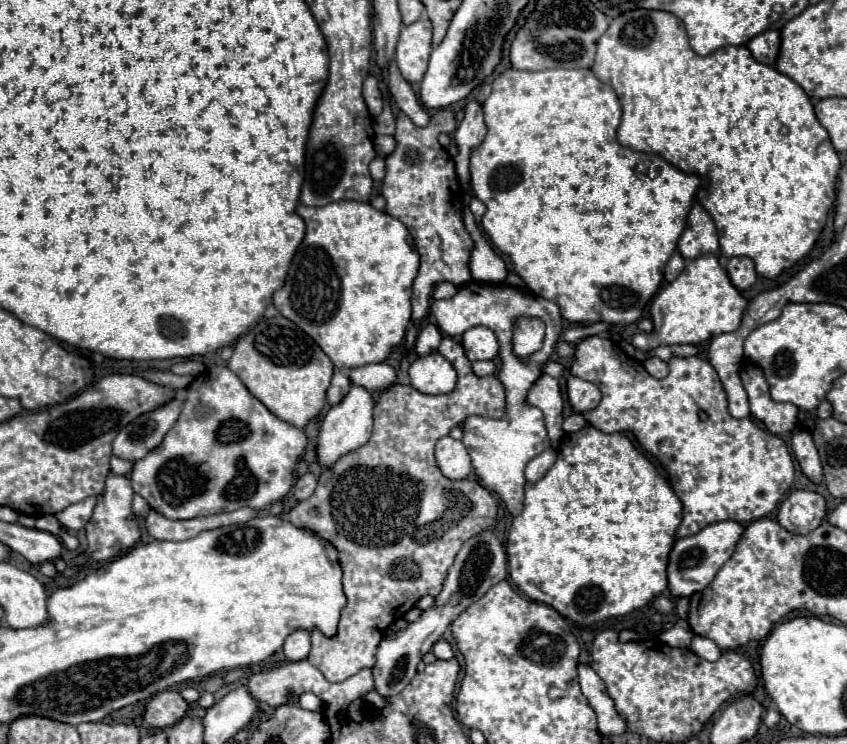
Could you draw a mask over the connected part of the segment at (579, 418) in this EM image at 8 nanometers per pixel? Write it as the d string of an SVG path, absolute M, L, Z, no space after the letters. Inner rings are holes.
M573 413L573 415L565 417L562 428L566 434L571 434L575 433L575 431L579 431L579 429L581 429L581 427L585 427L585 425L587 425L587 419L585 419L581 413Z

